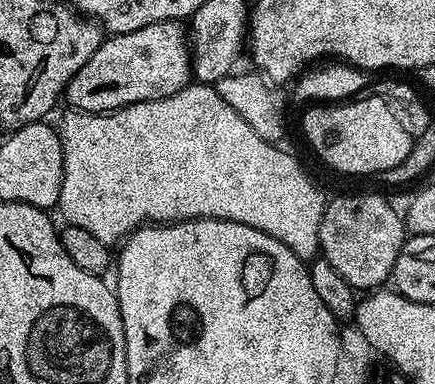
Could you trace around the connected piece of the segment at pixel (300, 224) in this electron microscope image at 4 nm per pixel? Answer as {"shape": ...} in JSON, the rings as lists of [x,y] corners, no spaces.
{"shape":[[[191,82],[168,98],[156,98],[148,102],[136,102],[115,112],[79,112],[67,111],[62,120],[60,135],[62,137],[62,153],[64,154],[64,178],[60,186],[60,198],[56,205],[62,211],[63,221],[72,226],[80,226],[80,230],[88,230],[88,234],[96,234],[100,242],[111,246],[125,241],[131,232],[148,224],[172,224],[179,220],[231,220],[244,226],[252,226],[288,246],[292,254],[296,254],[309,262],[319,255],[321,216],[325,212],[327,201],[322,192],[314,185],[314,180],[302,169],[302,164],[290,152],[285,152],[277,143],[270,143],[260,138],[256,131],[236,112],[232,106],[221,98],[214,86]]]}

